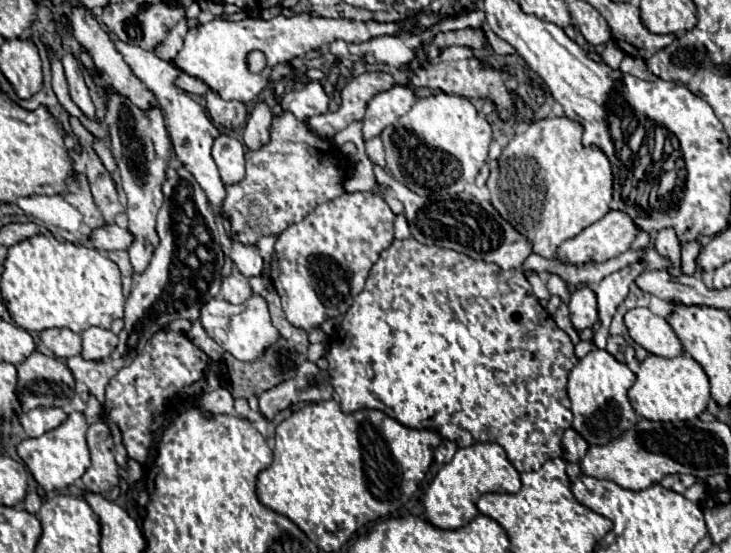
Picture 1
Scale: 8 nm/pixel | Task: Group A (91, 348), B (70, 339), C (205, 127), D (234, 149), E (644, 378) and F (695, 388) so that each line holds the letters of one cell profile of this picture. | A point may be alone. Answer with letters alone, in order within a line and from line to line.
A
B
C
D
E F

